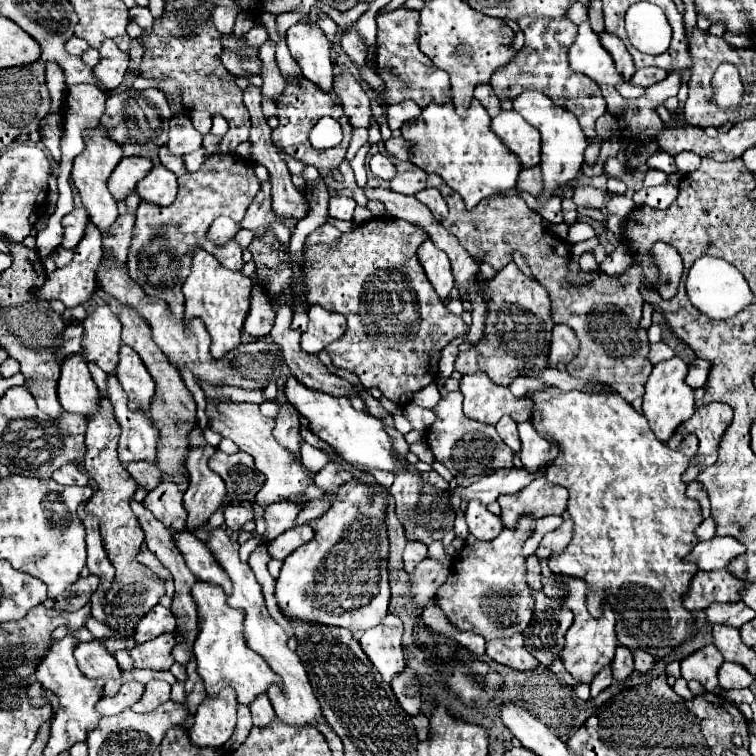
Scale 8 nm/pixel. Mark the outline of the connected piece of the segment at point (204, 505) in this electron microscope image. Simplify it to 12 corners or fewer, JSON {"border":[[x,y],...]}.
{"border":[[196,425],[184,493],[188,531],[224,505],[226,487],[208,467],[216,453]]}

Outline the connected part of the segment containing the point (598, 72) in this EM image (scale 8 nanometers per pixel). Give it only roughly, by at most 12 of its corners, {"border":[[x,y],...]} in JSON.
{"border":[[590,21],[578,25],[568,61],[598,85],[622,81]]}

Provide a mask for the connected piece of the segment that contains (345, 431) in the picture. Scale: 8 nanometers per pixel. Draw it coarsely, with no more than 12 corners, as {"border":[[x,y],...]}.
{"border":[[292,377],[288,401],[350,465],[408,469],[378,417]]}

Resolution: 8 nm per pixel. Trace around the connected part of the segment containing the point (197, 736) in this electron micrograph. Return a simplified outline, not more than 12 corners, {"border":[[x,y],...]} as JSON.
{"border":[[236,691],[204,697],[190,741],[222,747],[234,733]]}

